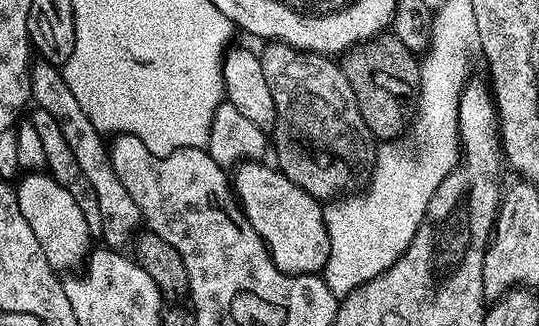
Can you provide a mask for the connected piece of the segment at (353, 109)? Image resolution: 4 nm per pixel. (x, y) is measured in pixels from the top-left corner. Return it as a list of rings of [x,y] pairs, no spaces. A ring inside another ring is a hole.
[[[270,41],[264,47],[266,49],[260,50],[259,56],[277,112],[277,124],[271,130],[271,149],[277,152],[276,168],[284,177],[291,179],[295,187],[307,191],[307,195],[322,203],[329,203],[356,190],[361,172],[364,169],[366,172],[367,166],[374,160],[375,138],[367,123],[363,123],[355,91],[351,91],[351,83],[347,83],[347,75],[340,64],[332,56],[306,53],[303,49],[284,45],[282,41]]]

